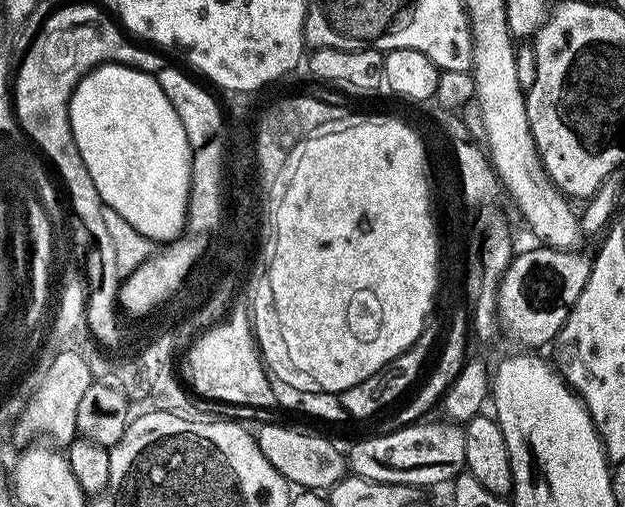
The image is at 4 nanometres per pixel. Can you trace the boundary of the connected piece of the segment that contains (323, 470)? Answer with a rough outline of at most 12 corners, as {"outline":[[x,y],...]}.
{"outline":[[266,424],[268,462],[302,490],[329,490],[348,460],[322,436]]}

